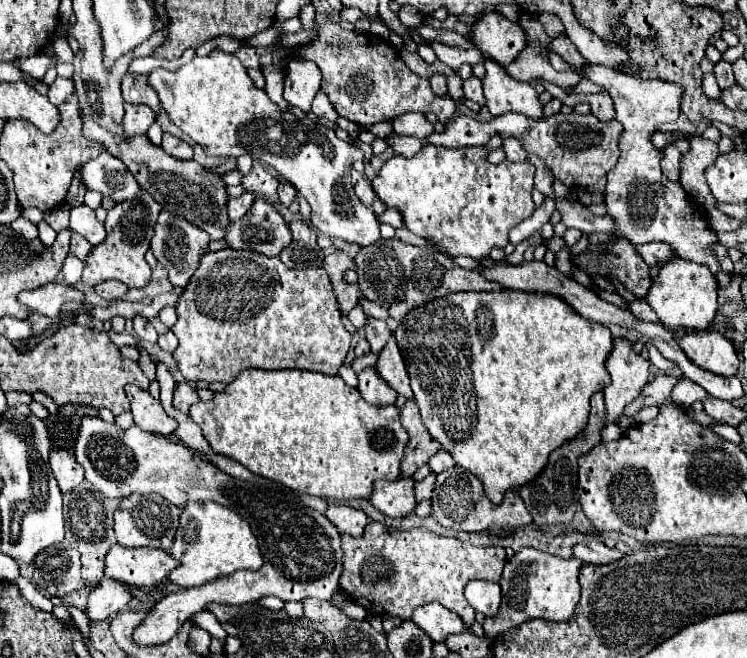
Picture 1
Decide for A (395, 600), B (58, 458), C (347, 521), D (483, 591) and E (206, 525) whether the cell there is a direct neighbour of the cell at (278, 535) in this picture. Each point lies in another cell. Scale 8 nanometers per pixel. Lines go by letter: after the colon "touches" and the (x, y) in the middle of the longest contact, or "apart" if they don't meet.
A: touches (342, 560)
B: touches (78, 464)
C: touches (331, 523)
D: apart
E: touches (251, 531)

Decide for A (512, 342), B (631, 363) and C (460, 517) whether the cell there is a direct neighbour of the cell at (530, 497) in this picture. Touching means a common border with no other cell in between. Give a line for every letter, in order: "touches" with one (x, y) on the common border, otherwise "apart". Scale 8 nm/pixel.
A: touches (564, 443)
B: touches (605, 406)
C: touches (525, 506)

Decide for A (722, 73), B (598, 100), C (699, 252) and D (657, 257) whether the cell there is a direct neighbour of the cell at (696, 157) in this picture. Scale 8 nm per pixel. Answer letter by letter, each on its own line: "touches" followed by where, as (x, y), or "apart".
A: apart
B: apart
C: touches (691, 198)
D: apart

